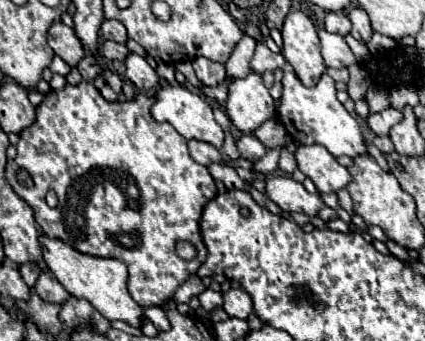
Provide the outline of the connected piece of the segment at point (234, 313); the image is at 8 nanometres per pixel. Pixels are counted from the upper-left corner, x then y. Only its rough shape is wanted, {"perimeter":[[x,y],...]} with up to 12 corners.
{"perimeter":[[247,291],[223,293],[223,309],[229,317],[247,319],[253,303]]}

